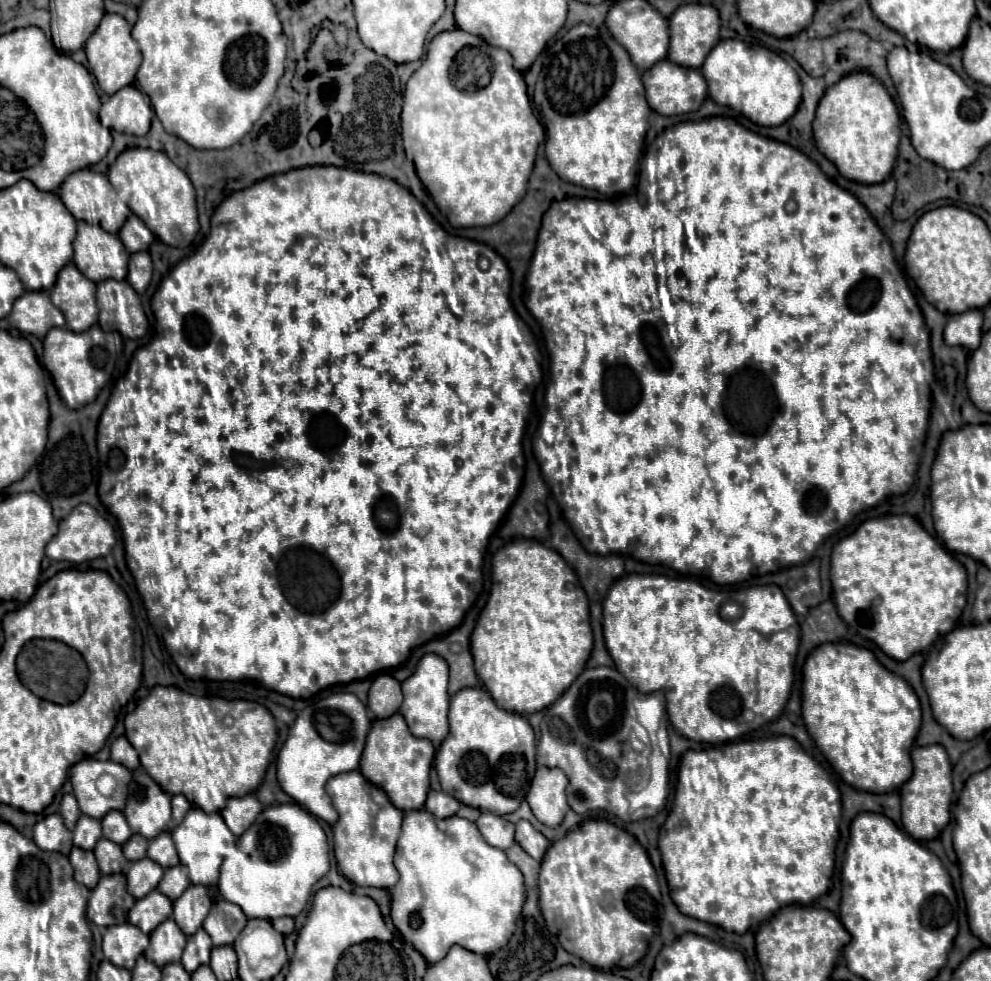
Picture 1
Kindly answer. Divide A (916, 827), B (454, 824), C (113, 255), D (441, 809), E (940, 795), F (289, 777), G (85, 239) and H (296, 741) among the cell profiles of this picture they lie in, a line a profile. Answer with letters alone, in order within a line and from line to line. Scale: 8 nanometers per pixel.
A E
B
C G
D
F H

